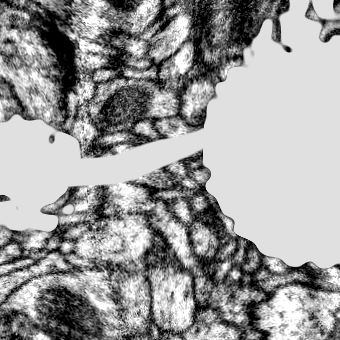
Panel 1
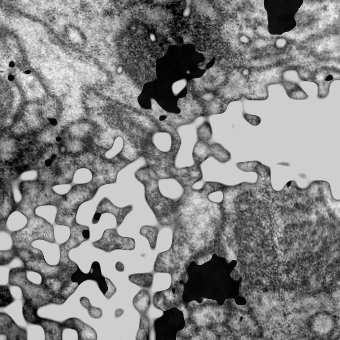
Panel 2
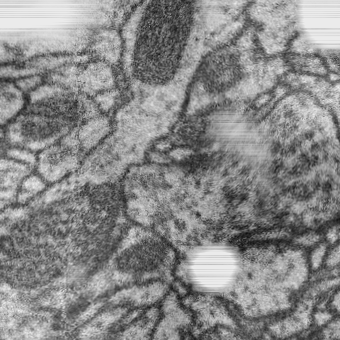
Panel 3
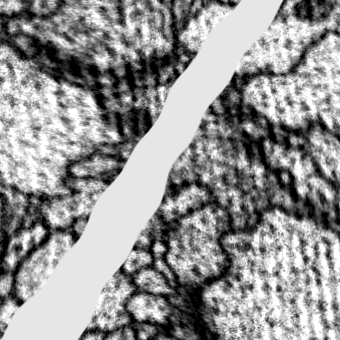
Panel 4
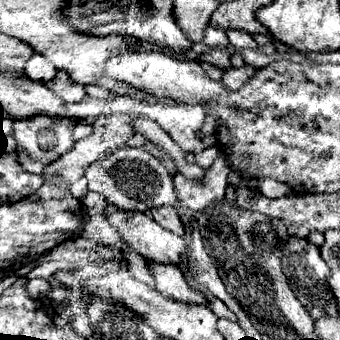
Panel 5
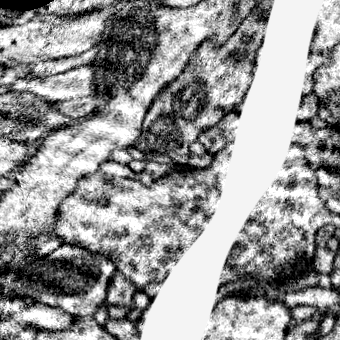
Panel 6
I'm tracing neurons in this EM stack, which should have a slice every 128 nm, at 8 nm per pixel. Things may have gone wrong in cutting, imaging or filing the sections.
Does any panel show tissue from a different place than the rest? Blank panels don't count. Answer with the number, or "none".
4

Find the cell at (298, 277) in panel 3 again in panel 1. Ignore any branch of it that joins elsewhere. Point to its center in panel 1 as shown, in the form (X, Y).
(301, 316)

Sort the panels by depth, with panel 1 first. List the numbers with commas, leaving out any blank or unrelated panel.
1, 5, 6, 3, 2

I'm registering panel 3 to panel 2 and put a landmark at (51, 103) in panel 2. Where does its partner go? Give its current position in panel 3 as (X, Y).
(279, 59)

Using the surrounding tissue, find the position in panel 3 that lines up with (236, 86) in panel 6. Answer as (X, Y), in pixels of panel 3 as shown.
(292, 51)

